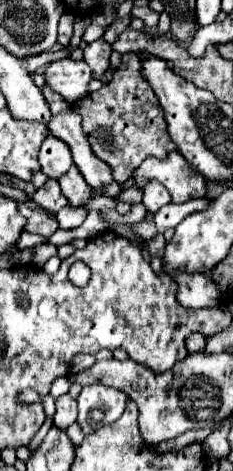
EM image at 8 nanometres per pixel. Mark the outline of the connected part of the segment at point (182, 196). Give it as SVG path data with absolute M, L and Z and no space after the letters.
M171 151L169 159L145 159L133 171L135 187L143 189L149 181L159 181L173 197L173 203L185 203L195 197L205 197L207 181L203 175L197 175L189 163L185 163L179 151Z

